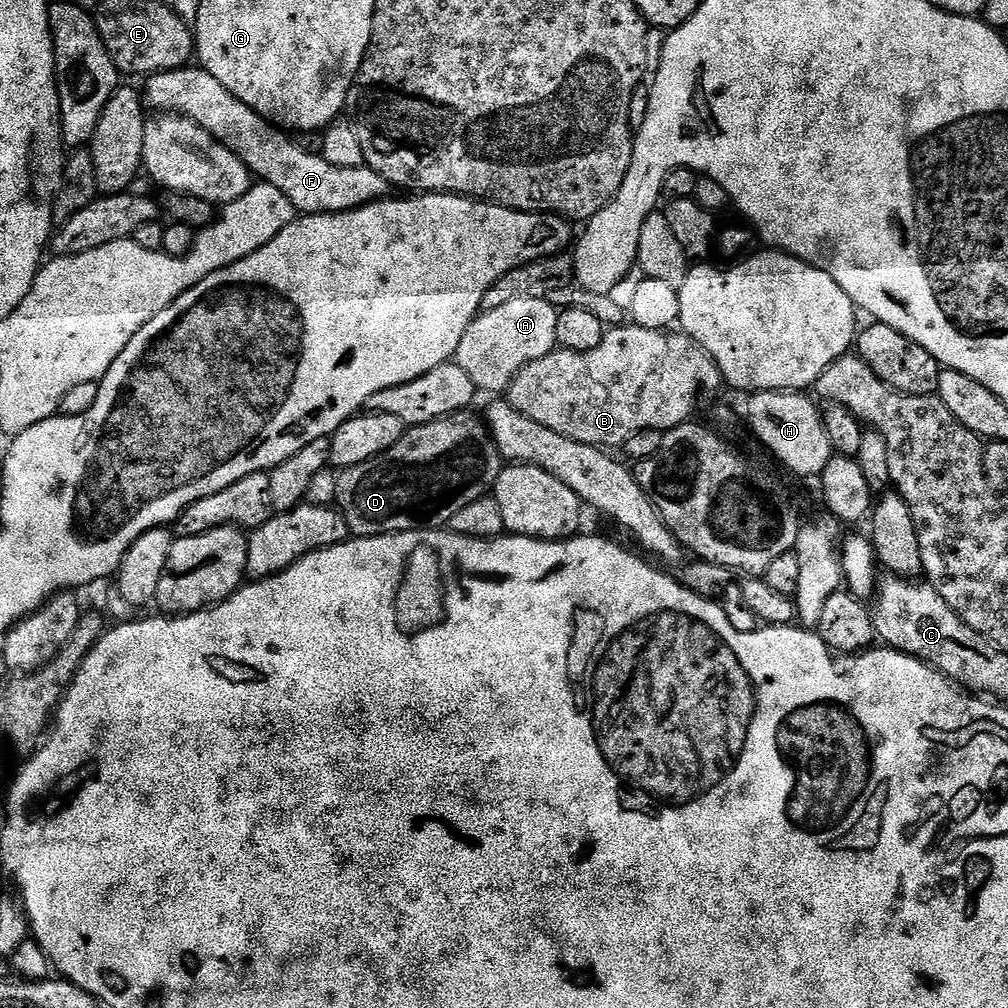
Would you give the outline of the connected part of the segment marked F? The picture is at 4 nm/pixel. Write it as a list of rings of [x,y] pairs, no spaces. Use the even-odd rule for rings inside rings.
[[[185,66],[169,72],[154,72],[147,80],[148,85],[143,85],[142,95],[149,109],[156,108],[152,110],[160,114],[189,116],[218,142],[225,144],[248,167],[253,177],[274,186],[274,190],[282,190],[282,194],[290,198],[297,213],[305,216],[324,216],[327,212],[353,212],[355,208],[363,208],[364,205],[385,199],[389,195],[390,185],[386,178],[382,178],[382,174],[367,166],[355,168],[331,165],[322,155],[306,154],[306,150],[302,150],[300,143],[287,131],[277,128],[275,124],[259,116],[250,106],[236,100],[234,94],[230,94],[230,90],[226,90],[226,86],[222,86],[222,82],[218,82],[218,78],[214,78],[214,74],[210,74],[204,68]]]

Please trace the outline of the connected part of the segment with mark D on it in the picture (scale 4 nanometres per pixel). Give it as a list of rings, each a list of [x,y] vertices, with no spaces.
[[[465,410],[444,416],[434,422],[409,427],[401,440],[394,442],[390,450],[362,462],[358,466],[343,469],[337,475],[335,507],[346,518],[349,533],[353,537],[389,536],[395,532],[427,532],[440,530],[450,518],[458,514],[470,502],[489,495],[495,489],[502,471],[502,457],[488,432],[488,425],[475,416],[475,411]]]

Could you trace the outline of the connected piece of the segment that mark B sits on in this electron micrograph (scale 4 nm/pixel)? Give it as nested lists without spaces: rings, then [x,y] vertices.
[[[637,324],[609,327],[602,342],[594,350],[566,352],[553,350],[546,358],[530,362],[512,379],[506,399],[526,418],[570,438],[574,442],[589,444],[601,450],[616,450],[638,430],[658,430],[666,433],[679,424],[687,424],[696,412],[700,392],[716,392],[722,388],[722,377],[718,366],[689,336],[675,331],[659,332],[639,328]]]

